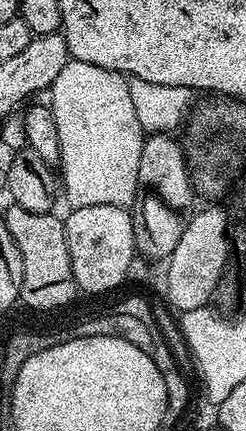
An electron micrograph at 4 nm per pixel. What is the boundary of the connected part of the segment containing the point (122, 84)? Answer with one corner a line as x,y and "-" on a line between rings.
70,60
66,64
66,68
62,68
62,72
58,72
58,80
54,80
50,87
50,105
52,107
52,115
54,116
54,124
58,124
58,148
60,149
60,165
58,167
58,178
62,183
62,198
69,203
69,207
85,206
86,204
114,204
125,208
131,207
136,200
136,189
138,188
138,156
142,156
142,144
146,137
143,128
138,124
138,116
134,113
134,104
130,100
130,88
128,87
128,78
125,75
107,70
106,68
98,68
94,64
86,64
85,62
77,62

